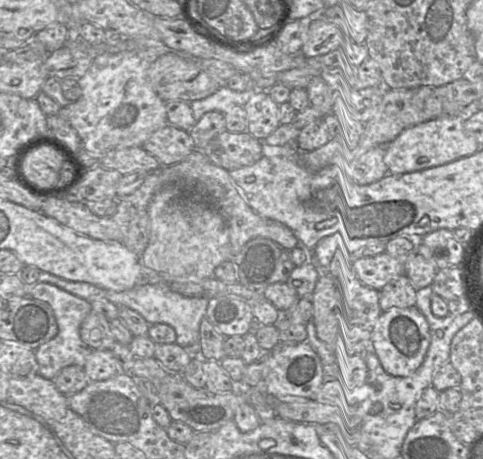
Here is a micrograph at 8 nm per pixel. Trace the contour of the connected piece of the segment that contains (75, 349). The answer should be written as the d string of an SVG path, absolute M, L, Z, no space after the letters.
M37 282L28 286L27 295L48 303L58 324L57 335L34 351L38 363L38 374L52 380L64 367L71 365L84 367L87 357L93 349L82 341L80 328L84 319L92 312L91 304L85 299L45 282Z

